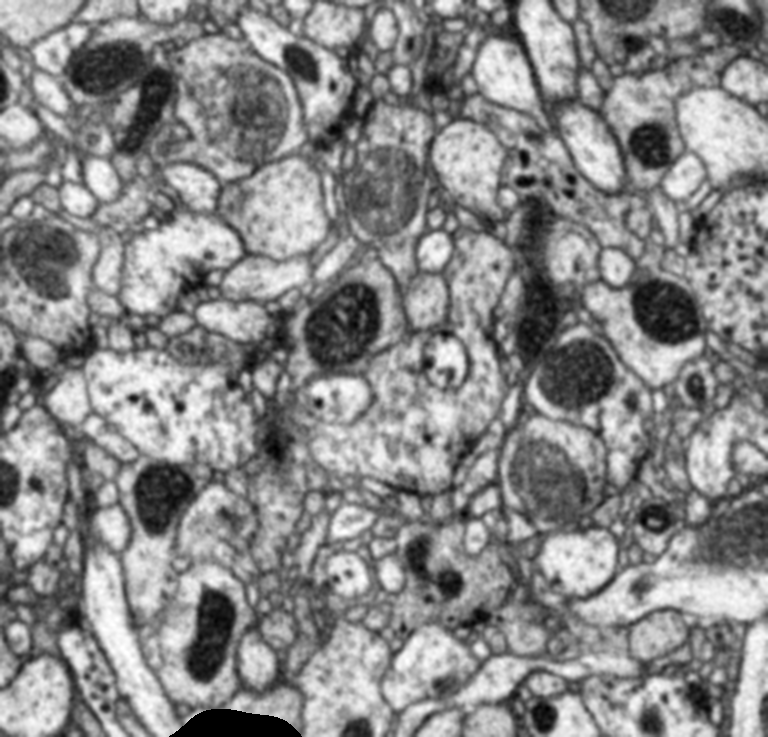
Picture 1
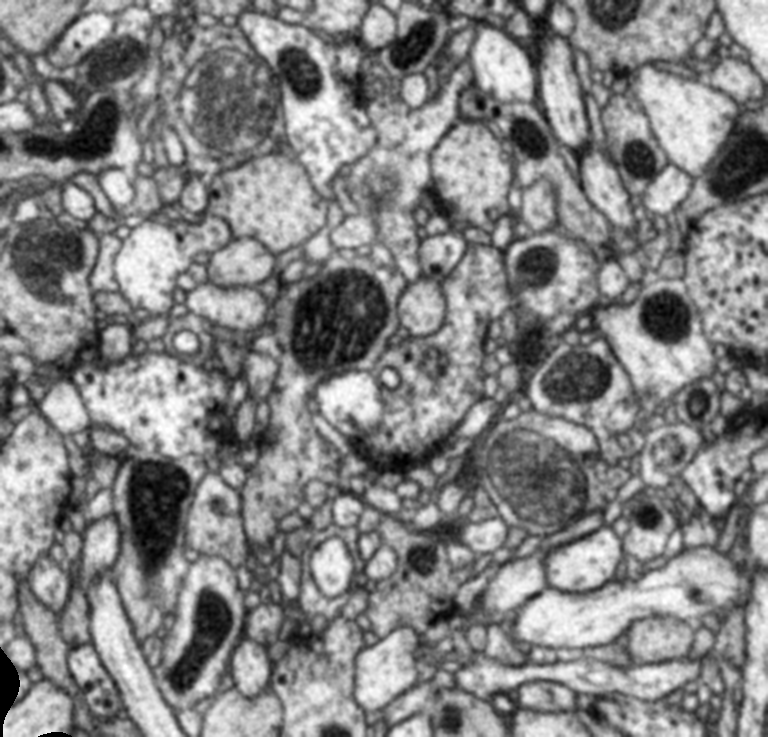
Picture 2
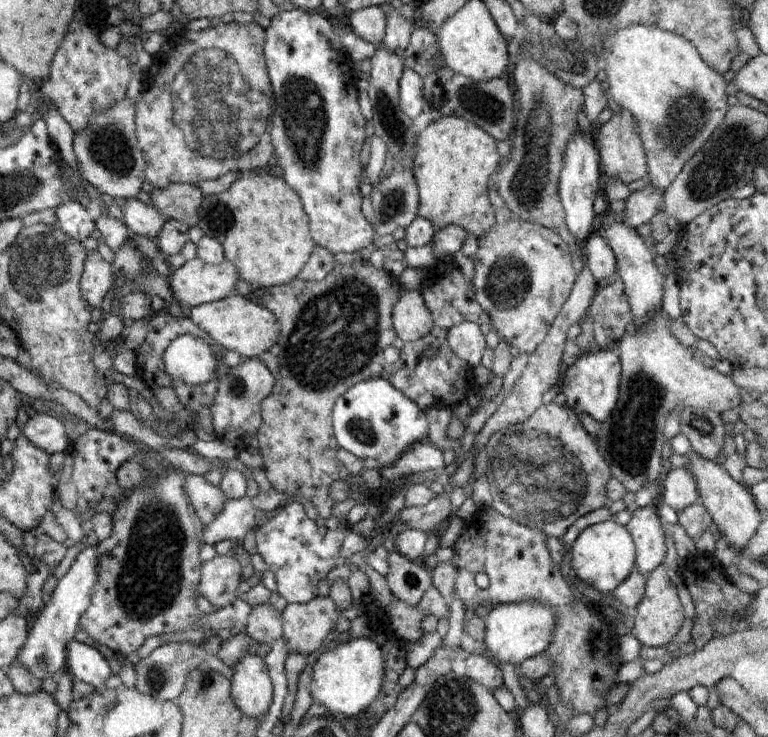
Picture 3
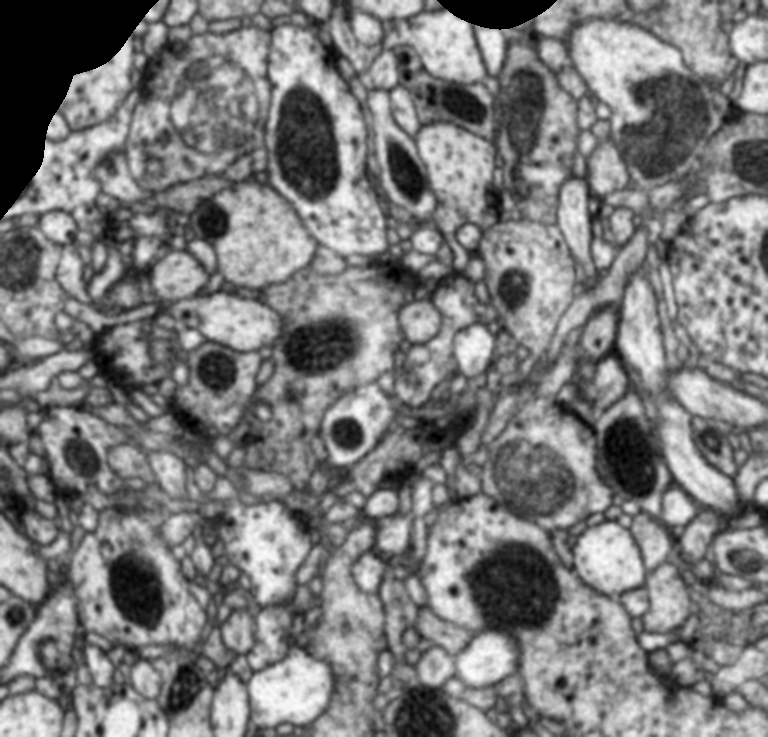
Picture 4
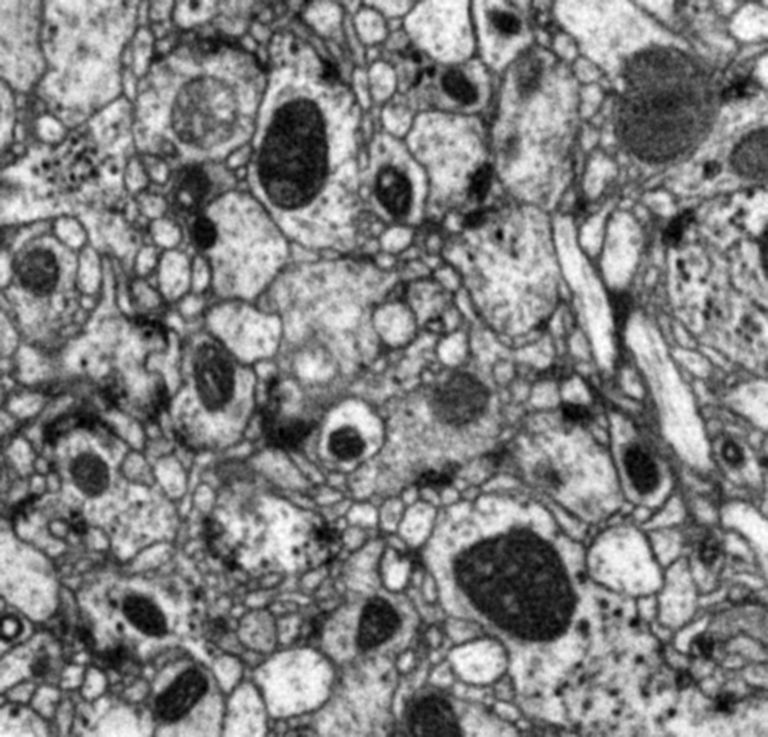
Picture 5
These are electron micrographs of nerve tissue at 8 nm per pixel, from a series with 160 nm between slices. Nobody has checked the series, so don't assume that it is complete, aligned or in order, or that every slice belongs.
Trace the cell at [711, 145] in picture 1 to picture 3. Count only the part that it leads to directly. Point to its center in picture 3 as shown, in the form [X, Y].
[678, 100]

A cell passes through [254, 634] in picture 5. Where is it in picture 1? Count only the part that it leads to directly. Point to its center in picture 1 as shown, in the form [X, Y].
[279, 631]

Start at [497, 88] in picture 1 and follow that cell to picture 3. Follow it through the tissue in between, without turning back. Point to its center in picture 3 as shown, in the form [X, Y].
[471, 43]

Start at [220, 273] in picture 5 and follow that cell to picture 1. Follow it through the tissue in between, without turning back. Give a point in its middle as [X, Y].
[281, 212]

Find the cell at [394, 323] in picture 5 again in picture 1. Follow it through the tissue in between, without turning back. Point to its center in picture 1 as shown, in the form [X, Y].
[427, 299]

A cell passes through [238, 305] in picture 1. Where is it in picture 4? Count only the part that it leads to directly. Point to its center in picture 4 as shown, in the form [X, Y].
[244, 324]

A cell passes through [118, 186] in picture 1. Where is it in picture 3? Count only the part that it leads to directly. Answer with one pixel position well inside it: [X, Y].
[146, 223]

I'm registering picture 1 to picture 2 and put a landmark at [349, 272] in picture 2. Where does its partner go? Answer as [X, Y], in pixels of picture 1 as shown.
[352, 281]

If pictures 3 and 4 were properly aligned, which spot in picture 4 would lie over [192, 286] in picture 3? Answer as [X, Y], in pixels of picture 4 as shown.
[183, 281]

